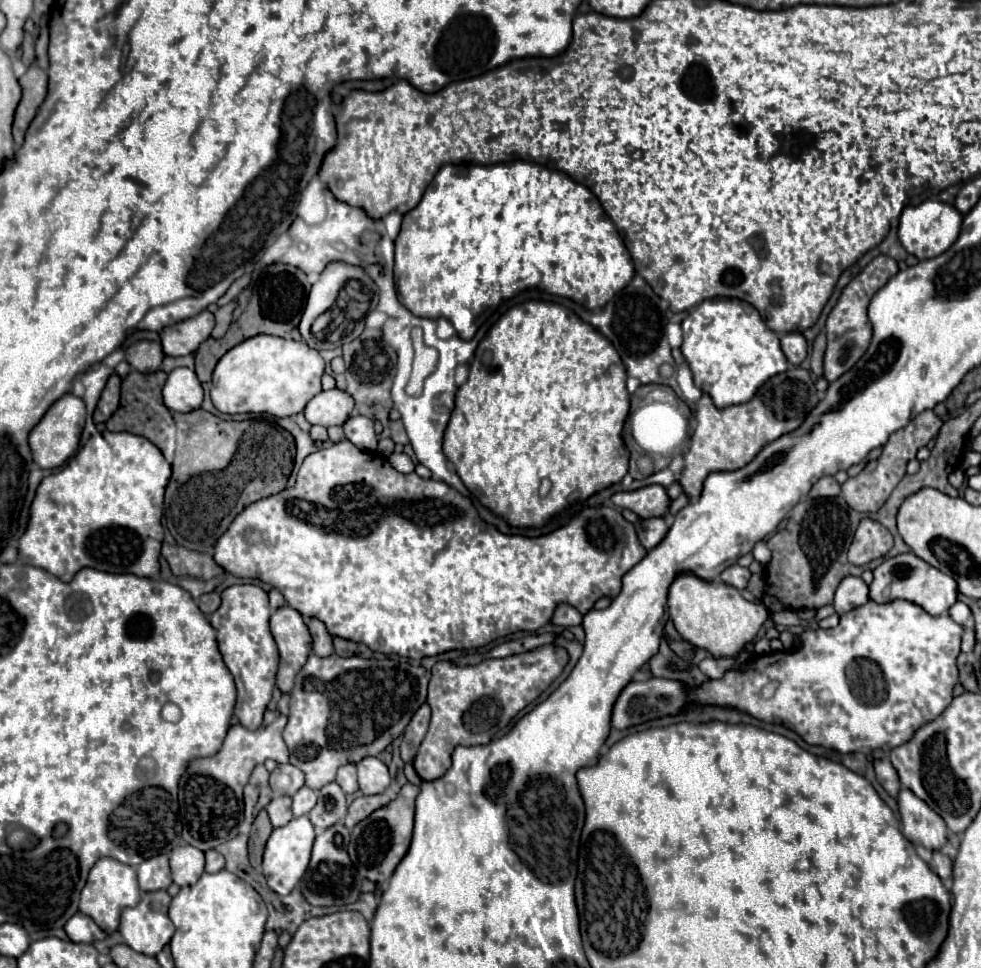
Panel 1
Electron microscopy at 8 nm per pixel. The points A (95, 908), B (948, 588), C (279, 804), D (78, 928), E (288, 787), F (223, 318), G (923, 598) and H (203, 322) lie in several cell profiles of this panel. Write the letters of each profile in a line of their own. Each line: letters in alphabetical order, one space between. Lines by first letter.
A
B G
C
D
E
F
H

